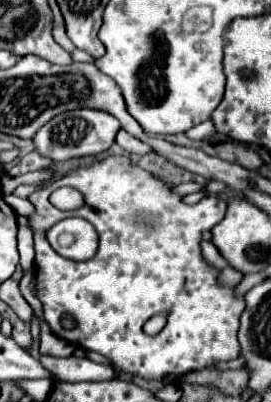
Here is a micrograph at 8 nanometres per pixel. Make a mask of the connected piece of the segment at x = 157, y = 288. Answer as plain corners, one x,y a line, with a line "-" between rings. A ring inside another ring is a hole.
112,155
112,157
106,157
102,161
96,161
92,165
84,165
84,167
76,167
72,171
68,171
64,177
48,183
48,185
42,185
38,187
30,197
28,201
34,205
34,215
29,216
29,223
33,230
34,249
36,249
36,259
34,259
34,271
36,271
36,279
38,279
38,297
44,305
44,319
48,321
50,329
54,335
58,337
64,337
66,341
70,341
72,345
76,347
82,347
82,349
88,349
88,351
96,351
96,353
102,353
104,357
112,359
112,363
118,367
118,371
124,371
124,373
130,373
130,375
140,375
142,379
148,379
148,381
162,381
164,377
168,375
184,375
188,371
194,371
194,369
206,369
206,367
212,367
214,363
222,363
222,361
232,361
232,359
238,359
240,357
240,343
236,341
236,329
238,329
238,323
240,323
240,313
244,311
244,295
236,295
236,285
234,287
224,287
220,285
218,281
218,275
220,271
214,269
212,265
208,265
202,257
202,251
200,251
200,241
202,241
202,233
204,231
210,231
216,223
220,223
224,219
224,213
226,213
226,201
222,201
220,197
204,197
200,203
196,205
188,205
182,201
182,195
174,193
172,191
174,185
154,177
152,173
144,171
142,167
134,165
128,157
124,155
-
54,187
74,187
78,189
82,195
84,195
84,205
76,211
60,211
48,201
50,197
50,191
54,191
-
66,217
82,217
86,221
90,221
94,225
94,229
98,231
100,235
100,247
98,247
98,253
88,259
88,261
70,261
70,259
64,259
62,255
54,253
54,249
50,247
48,239
46,239
46,231
49,230
54,224
-
166,311
168,313
168,323
166,327
154,335
154,337
148,337
144,331
142,331
142,325
156,313
162,313
-
64,313
70,313
74,319
76,319
76,327
66,331
62,329
60,325
60,319

